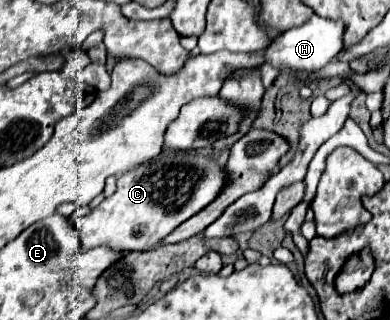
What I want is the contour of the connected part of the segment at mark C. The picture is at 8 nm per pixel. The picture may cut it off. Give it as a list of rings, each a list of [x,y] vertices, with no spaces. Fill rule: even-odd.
[[[197,151],[173,153],[165,159],[131,169],[117,179],[117,191],[111,197],[105,197],[99,207],[87,217],[71,219],[81,237],[81,251],[85,253],[101,245],[109,245],[113,251],[155,249],[175,227],[209,205],[209,201],[219,195],[219,189],[223,189],[223,181],[225,173],[215,157]]]

